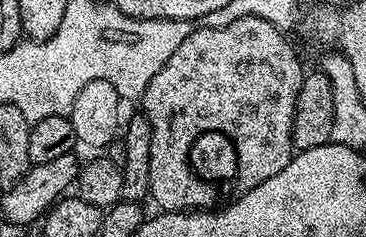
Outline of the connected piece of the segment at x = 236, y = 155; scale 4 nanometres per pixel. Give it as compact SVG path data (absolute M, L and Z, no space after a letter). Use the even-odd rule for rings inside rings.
M242 17L240 21L232 21L230 25L222 27L206 27L192 32L187 42L161 67L161 71L153 80L151 86L143 92L141 98L142 116L151 121L151 155L149 157L149 197L159 204L160 210L169 213L185 213L188 211L207 211L228 199L234 199L241 193L248 193L253 187L265 183L265 179L273 179L277 171L281 171L291 161L296 152L293 143L293 119L295 118L295 104L297 95L301 91L301 83L305 76L305 68L299 62L293 46L287 42L288 34L278 29L260 17Z

